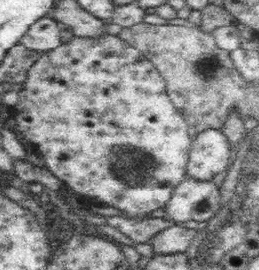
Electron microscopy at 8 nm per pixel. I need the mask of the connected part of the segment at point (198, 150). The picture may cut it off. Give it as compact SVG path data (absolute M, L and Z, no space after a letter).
M210 130L192 139L190 156L187 162L187 178L204 183L230 166L233 150L223 132Z

